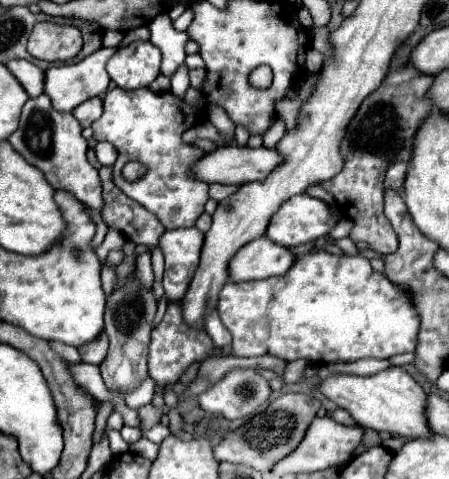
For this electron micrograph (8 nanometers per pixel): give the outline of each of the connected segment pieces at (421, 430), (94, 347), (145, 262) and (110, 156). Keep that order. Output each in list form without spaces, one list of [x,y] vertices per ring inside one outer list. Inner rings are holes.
[[[392,366],[372,376],[334,372],[328,378],[320,380],[316,388],[338,408],[348,410],[356,424],[362,424],[364,428],[372,428],[376,432],[392,432],[410,438],[430,436],[430,428],[424,416],[426,394],[422,392],[422,386],[402,366]]]
[[[102,332],[98,336],[98,340],[78,348],[78,352],[82,356],[82,362],[88,362],[88,364],[100,364],[106,356],[106,350],[108,350],[108,334],[106,332]]]
[[[144,252],[136,258],[136,272],[134,272],[136,280],[144,286],[144,288],[152,288],[154,282],[154,274],[152,274],[152,264],[150,264],[150,252]]]
[[[98,142],[96,156],[102,166],[113,166],[116,162],[116,148],[112,148],[112,144],[108,144],[108,142]]]

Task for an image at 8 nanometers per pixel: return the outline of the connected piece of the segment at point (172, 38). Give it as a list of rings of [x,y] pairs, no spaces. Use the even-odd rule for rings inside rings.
[[[160,14],[156,16],[152,22],[150,22],[150,32],[152,32],[152,38],[150,42],[154,46],[160,48],[162,52],[162,68],[160,72],[164,76],[172,76],[174,70],[184,62],[186,58],[186,42],[188,42],[188,34],[186,32],[178,32],[174,30],[172,26],[172,20],[168,14]]]

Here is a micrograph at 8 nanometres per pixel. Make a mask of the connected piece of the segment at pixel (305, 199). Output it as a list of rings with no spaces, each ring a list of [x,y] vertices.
[[[292,196],[272,216],[266,236],[282,246],[300,246],[330,234],[336,218],[326,202],[310,196]]]

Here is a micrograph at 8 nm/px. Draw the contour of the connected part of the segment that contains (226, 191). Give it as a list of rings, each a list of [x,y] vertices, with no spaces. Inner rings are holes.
[[[212,184],[210,186],[210,198],[214,198],[216,202],[222,202],[224,198],[232,196],[238,190],[238,186],[222,186],[222,184]]]

